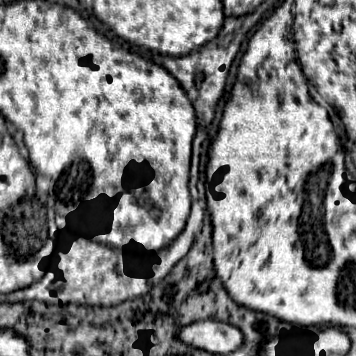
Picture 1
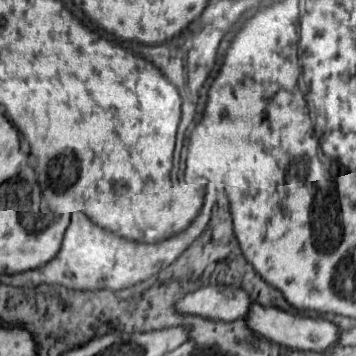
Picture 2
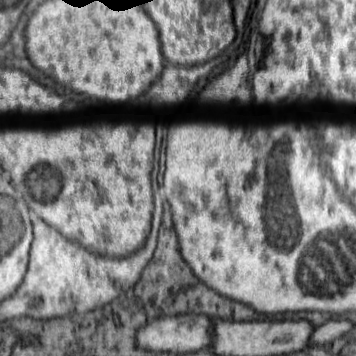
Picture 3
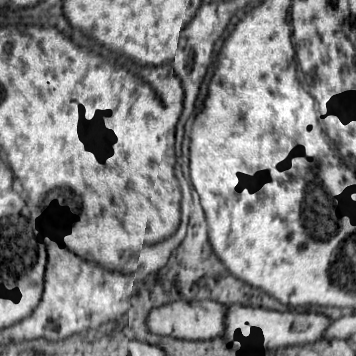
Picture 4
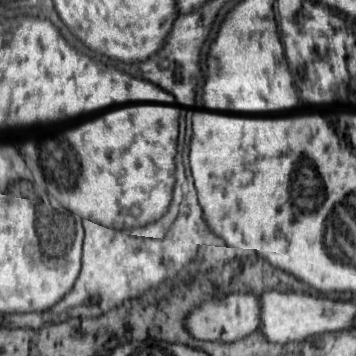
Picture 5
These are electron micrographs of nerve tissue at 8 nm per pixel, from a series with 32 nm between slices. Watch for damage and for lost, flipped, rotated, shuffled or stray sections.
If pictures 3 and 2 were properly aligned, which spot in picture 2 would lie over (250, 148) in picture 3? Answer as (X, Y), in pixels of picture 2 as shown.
(269, 160)

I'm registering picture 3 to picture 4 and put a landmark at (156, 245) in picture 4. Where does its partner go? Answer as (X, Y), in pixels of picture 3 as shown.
(127, 259)

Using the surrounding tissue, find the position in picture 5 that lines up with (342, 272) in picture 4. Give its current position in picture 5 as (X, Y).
(337, 242)

